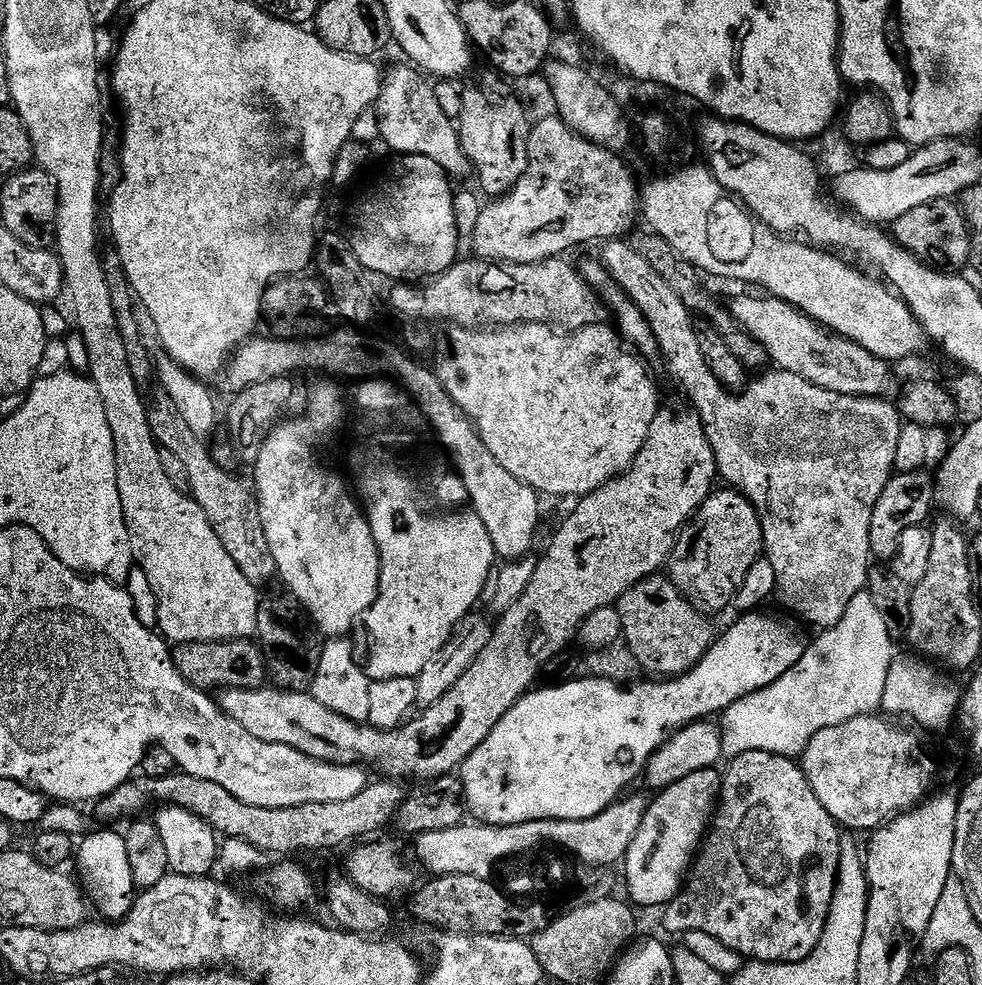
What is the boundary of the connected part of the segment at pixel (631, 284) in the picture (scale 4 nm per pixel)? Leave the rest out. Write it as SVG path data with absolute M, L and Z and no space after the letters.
M627 239L607 241L603 248L602 263L604 268L607 269L609 276L615 280L616 285L635 302L638 310L642 310L642 314L648 320L648 325L652 327L659 355L661 357L664 355L668 359L669 370L680 379L681 386L688 391L688 396L692 399L693 404L691 404L691 407L703 422L704 428L708 432L708 440L711 441L712 449L716 454L716 471L719 479L725 480L728 483L725 485L731 486L735 491L743 492L744 497L755 506L756 512L760 516L762 534L764 535L763 555L770 562L770 566L774 566L778 600L780 596L781 602L790 611L797 612L808 624L817 624L817 629L823 630L834 627L846 614L850 602L854 602L854 598L859 592L865 591L868 586L868 570L870 561L873 559L872 547L870 546L870 518L874 514L874 506L878 502L878 498L882 498L882 490L894 475L894 453L898 450L898 436L902 427L899 407L884 398L834 394L830 390L822 390L818 386L806 382L806 378L779 370L768 370L757 375L760 377L757 380L755 377L744 392L741 392L740 395L733 395L711 373L710 367L706 364L706 358L702 356L702 351L699 349L698 334L695 333L697 321L694 319L693 313L689 312L688 307L682 302L682 298L678 298L678 294L674 294L674 290L670 290L666 278L662 278L662 274L658 274L658 270L654 270L654 266L650 266L650 262L646 262L646 258L642 258L642 254L638 254L635 243L629 242Z

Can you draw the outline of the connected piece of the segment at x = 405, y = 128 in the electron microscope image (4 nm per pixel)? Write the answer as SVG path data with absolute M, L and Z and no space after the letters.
M404 64L392 67L389 72L387 69L382 78L379 98L374 105L380 140L397 155L427 156L455 181L472 178L474 169L461 145L455 121L442 110L434 86L413 65Z

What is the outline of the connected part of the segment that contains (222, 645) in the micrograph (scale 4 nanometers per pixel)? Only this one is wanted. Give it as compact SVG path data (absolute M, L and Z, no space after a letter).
M207 640L193 644L178 644L172 648L172 661L178 666L182 678L201 692L215 693L215 688L262 688L268 676L266 653L259 643L246 640Z

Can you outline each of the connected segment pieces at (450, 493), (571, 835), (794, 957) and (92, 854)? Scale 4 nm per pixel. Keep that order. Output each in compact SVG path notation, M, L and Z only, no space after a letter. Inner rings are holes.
M372 378L361 383L357 387L360 389L356 392L356 408L360 411L361 422L364 423L364 437L360 440L360 465L356 468L357 485L355 484L355 487L358 489L358 496L363 507L366 509L370 530L374 534L374 542L380 548L380 593L377 594L376 601L373 602L372 608L365 614L362 621L364 636L368 639L368 661L365 659L362 667L368 673L368 678L371 681L385 680L386 678L406 678L407 676L416 678L424 667L430 665L434 659L439 657L449 644L459 624L477 607L475 604L479 602L484 587L486 587L485 592L489 587L490 577L494 572L492 563L497 563L498 560L494 550L494 542L490 538L482 518L473 508L471 500L468 499L468 491L464 485L464 480L455 467L435 447L432 449L424 441L423 434L419 432L421 421L410 403L409 397L399 387L393 386L391 388L388 384L391 383L380 378Z
M627 796L617 800L601 816L589 820L535 820L514 826L465 822L450 830L427 832L415 837L416 856L432 871L433 877L466 874L470 878L492 880L492 860L500 860L500 856L508 856L508 852L520 852L520 848L532 848L536 840L564 840L564 844L572 844L584 860L616 866L630 850L630 842L634 842L634 834L638 834L638 826L642 826L642 818L650 805L649 797Z
M747 752L735 757L729 764L732 765L729 766L728 773L725 771L722 776L718 807L705 835L704 843L690 869L690 875L687 877L684 887L663 909L664 928L668 932L677 932L677 934L686 932L710 934L710 938L718 938L718 942L722 942L722 946L730 946L730 950L734 950L739 956L752 962L797 964L816 949L826 930L826 922L836 889L836 879L840 873L841 825L837 824L834 817L829 814L826 806L822 806L822 802L818 802L818 794L814 794L803 767L795 759L769 752Z
M98 830L87 833L76 850L76 867L78 880L87 901L98 910L101 919L119 922L133 908L136 887L133 882L130 861L127 860L126 842L118 831ZM80 843L81 846L80 846Z

